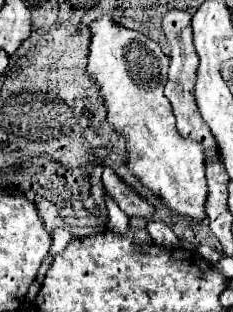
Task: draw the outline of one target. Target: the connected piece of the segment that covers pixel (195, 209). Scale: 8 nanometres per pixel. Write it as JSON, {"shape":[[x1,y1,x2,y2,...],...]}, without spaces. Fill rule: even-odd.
{"shape":[[106,16,94,22,90,30,88,74,100,86,110,124,128,140,128,170,156,192,172,212,192,220,204,220,208,196,204,146,182,138,176,130,170,102,164,96,170,58,148,36,122,28]]}

